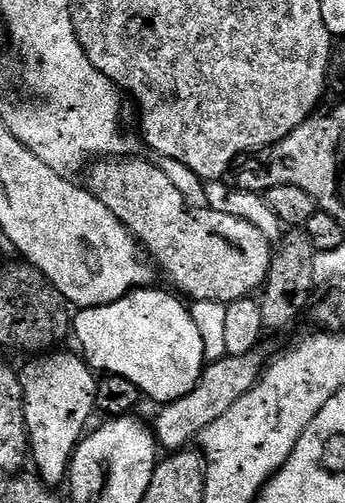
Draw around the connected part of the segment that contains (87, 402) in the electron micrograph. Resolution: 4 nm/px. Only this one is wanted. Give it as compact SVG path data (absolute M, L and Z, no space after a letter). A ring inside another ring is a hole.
M53 351L41 354L19 370L24 405L26 433L30 443L30 459L47 485L57 487L65 482L70 456L80 444L91 415L95 414L97 376L79 354Z

